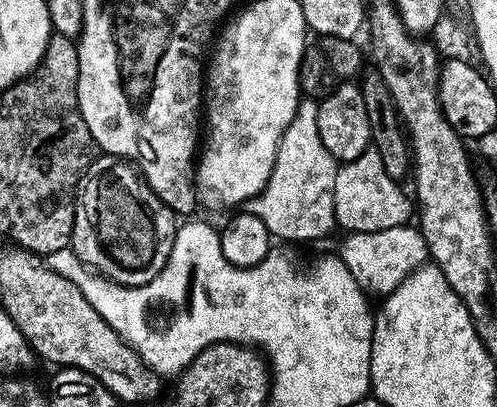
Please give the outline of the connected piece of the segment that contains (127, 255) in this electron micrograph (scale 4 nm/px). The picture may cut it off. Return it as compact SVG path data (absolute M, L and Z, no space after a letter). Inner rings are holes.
M102 154L101 159L94 158L87 168L83 186L79 191L77 217L73 221L73 242L71 248L90 269L125 286L141 286L151 281L167 265L173 254L173 243L177 240L178 216L170 207L164 206L158 195L150 194L149 211L141 200L143 183L124 158Z

